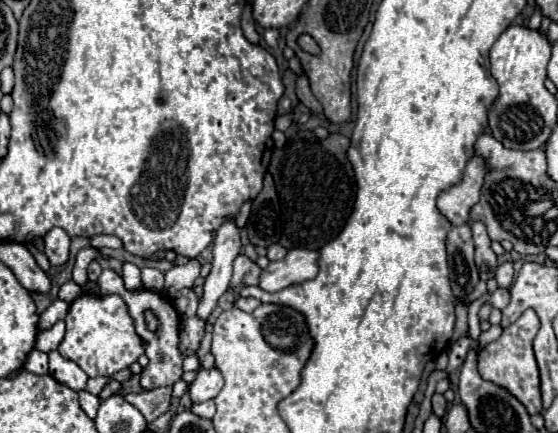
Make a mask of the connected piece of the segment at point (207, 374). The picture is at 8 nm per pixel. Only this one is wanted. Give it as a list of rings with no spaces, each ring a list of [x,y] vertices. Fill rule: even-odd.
[[[216,367],[200,369],[196,381],[190,385],[190,399],[192,403],[202,403],[214,399],[224,385],[224,379]]]

